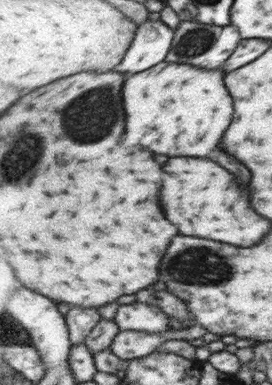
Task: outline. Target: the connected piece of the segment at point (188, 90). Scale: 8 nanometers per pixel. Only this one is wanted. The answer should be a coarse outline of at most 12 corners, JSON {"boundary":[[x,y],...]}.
{"boundary":[[221,70],[125,82],[125,144],[205,158],[233,122]]}

